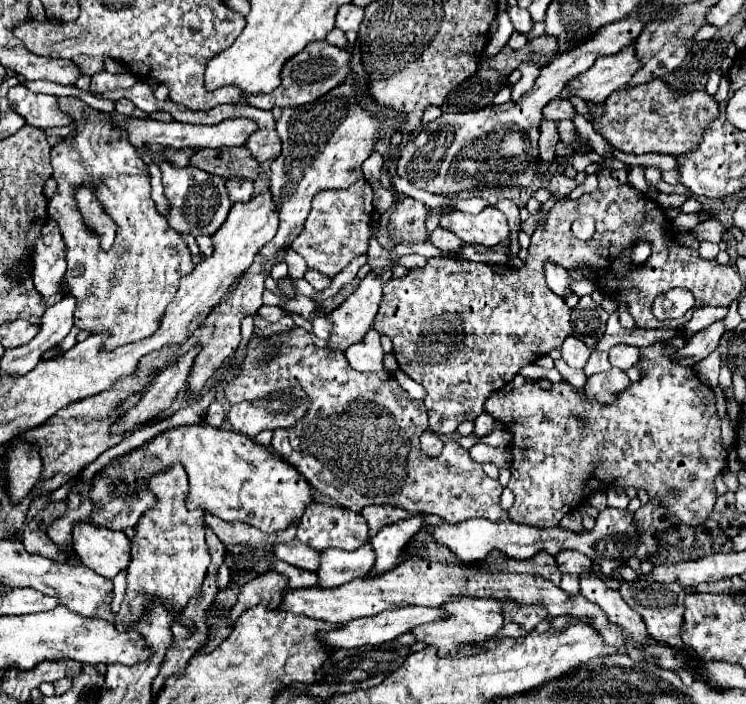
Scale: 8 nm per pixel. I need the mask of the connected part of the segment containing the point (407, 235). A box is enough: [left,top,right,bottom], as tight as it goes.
[389,198,429,244]

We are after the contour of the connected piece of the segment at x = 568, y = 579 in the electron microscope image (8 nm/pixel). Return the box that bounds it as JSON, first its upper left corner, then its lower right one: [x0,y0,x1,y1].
[561,574,579,594]

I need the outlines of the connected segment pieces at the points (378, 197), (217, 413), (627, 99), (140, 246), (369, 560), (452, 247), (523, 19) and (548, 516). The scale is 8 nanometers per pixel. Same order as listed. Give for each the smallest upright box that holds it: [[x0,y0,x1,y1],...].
[[373,184,393,216],[205,402,225,426],[585,78,719,156],[49,98,195,348],[317,542,373,588],[431,226,465,252],[507,6,533,32],[483,340,727,528]]

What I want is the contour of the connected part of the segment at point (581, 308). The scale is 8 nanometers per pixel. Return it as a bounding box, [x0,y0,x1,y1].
[571,296,609,340]

